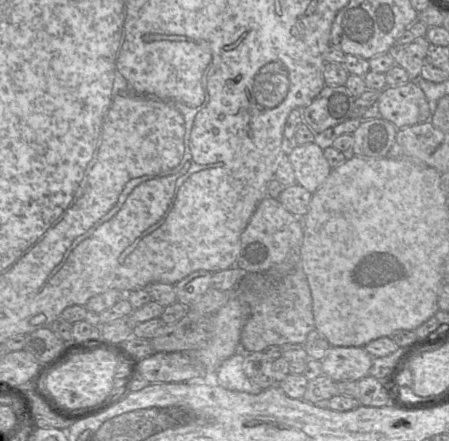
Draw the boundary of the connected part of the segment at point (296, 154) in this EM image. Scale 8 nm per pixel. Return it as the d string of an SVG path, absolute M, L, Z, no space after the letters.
M314 142L305 145L291 144L287 149L287 154L296 178L296 184L304 187L311 194L313 194L322 185L332 170L323 154L323 148L325 145L330 144Z

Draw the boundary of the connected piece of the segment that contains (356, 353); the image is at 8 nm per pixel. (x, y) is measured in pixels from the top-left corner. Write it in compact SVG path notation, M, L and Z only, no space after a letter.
M330 347L321 363L323 374L334 382L359 382L370 375L372 360L365 348Z

